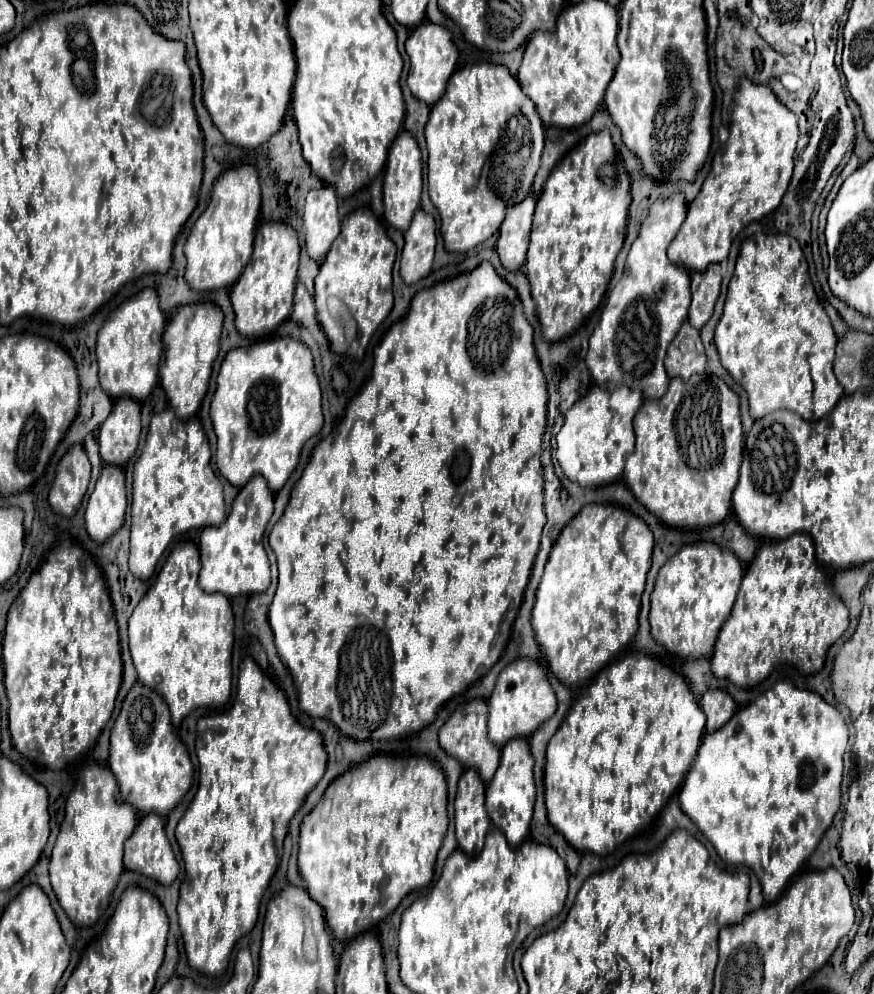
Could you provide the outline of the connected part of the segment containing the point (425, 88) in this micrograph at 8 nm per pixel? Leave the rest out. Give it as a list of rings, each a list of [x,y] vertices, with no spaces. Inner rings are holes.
[[[422,22],[420,26],[416,26],[412,30],[412,34],[406,40],[406,54],[410,56],[410,74],[408,74],[408,88],[412,90],[412,94],[426,102],[426,104],[436,104],[440,100],[440,96],[444,96],[446,92],[446,84],[456,68],[456,60],[458,60],[458,50],[456,44],[450,36],[450,32],[444,26],[438,26],[434,22]]]

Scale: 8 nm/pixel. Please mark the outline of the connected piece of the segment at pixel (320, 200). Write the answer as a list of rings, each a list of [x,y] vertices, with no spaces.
[[[328,184],[318,190],[310,190],[302,220],[306,228],[308,254],[316,260],[322,260],[340,232],[336,188]]]

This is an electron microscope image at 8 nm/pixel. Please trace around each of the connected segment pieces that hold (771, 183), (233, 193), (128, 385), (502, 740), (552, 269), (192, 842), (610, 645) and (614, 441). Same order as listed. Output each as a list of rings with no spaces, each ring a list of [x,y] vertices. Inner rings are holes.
[[[742,80],[734,104],[732,104],[732,122],[730,122],[730,140],[724,144],[720,153],[716,154],[710,174],[706,176],[700,194],[688,204],[688,216],[668,246],[668,258],[674,264],[680,264],[688,270],[706,270],[710,264],[720,264],[728,258],[730,244],[732,244],[732,232],[734,236],[750,222],[760,220],[762,216],[770,214],[782,200],[794,168],[794,150],[798,142],[798,118],[792,114],[784,104],[778,102],[774,92],[766,86],[752,84],[748,80]]]
[[[244,164],[224,172],[210,194],[210,204],[196,220],[184,246],[186,282],[192,290],[218,290],[232,286],[252,256],[254,230],[260,216],[260,174],[258,168]]]
[[[146,288],[140,294],[122,302],[106,318],[96,340],[96,360],[100,384],[108,396],[130,396],[136,400],[144,400],[152,392],[158,380],[164,326],[166,316],[158,306],[158,294],[152,288]]]
[[[518,658],[500,672],[496,688],[488,698],[488,738],[502,748],[516,736],[532,736],[542,722],[552,718],[554,712],[556,696],[544,666],[532,658]]]
[[[600,130],[584,138],[578,148],[574,146],[550,172],[544,192],[536,204],[528,258],[524,264],[532,288],[532,300],[536,304],[536,314],[546,340],[558,342],[570,336],[600,306],[614,272],[614,260],[626,236],[628,204],[632,202],[628,188],[630,180],[624,160],[620,160],[608,130]]]
[[[248,656],[242,658],[238,668],[234,706],[226,714],[200,718],[196,726],[202,730],[196,740],[200,786],[176,826],[176,840],[186,866],[178,900],[178,924],[190,968],[220,976],[228,966],[234,944],[252,930],[258,918],[262,894],[284,854],[282,844],[288,832],[288,822],[302,806],[306,794],[322,778],[328,756],[320,732],[302,728],[292,716],[284,692]]]
[[[614,504],[584,506],[560,532],[532,610],[536,640],[560,682],[568,686],[590,682],[632,640],[652,546],[646,522]]]
[[[594,386],[566,412],[564,424],[556,434],[556,458],[572,482],[580,486],[602,486],[614,483],[622,476],[624,456],[634,450],[632,418],[642,402],[644,396],[640,390],[628,386]]]

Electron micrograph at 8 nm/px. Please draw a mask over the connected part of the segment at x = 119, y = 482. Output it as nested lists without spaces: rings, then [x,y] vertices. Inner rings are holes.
[[[106,464],[100,472],[100,478],[94,486],[94,492],[88,498],[86,506],[86,530],[90,538],[102,544],[124,524],[126,510],[126,488],[124,472],[120,466]]]

